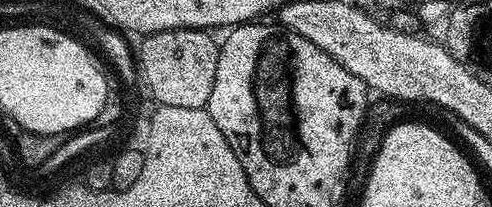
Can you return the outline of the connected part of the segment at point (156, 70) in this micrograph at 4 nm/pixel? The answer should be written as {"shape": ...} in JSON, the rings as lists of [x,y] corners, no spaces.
{"shape":[[[164,30],[146,34],[140,39],[141,51],[135,54],[140,81],[150,90],[152,101],[172,106],[209,105],[211,88],[215,88],[215,68],[219,64],[219,42],[207,30]]]}

